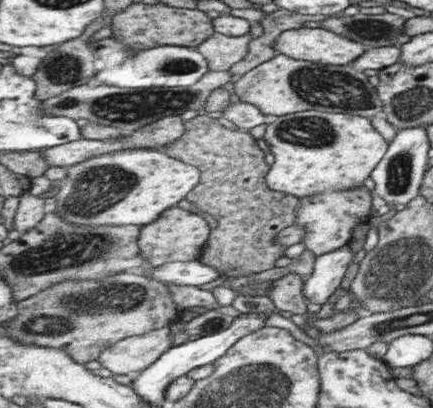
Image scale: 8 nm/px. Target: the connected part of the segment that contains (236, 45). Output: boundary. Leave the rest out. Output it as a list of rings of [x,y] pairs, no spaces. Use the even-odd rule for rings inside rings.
[[[215,32],[197,49],[210,63],[211,72],[229,71],[235,65],[235,62],[243,58],[250,40],[251,36],[248,32],[236,37]]]

